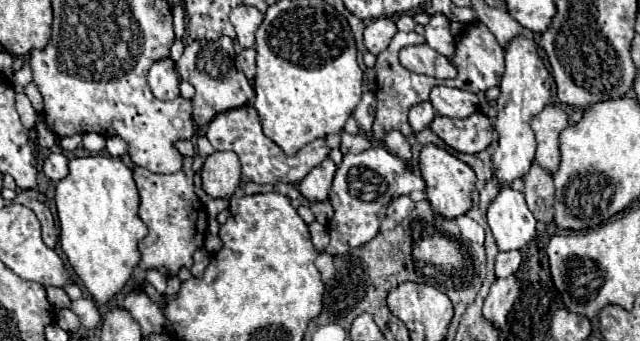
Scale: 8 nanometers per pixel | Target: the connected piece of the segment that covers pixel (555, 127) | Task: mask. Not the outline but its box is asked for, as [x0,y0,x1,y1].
[531,105,569,173]

